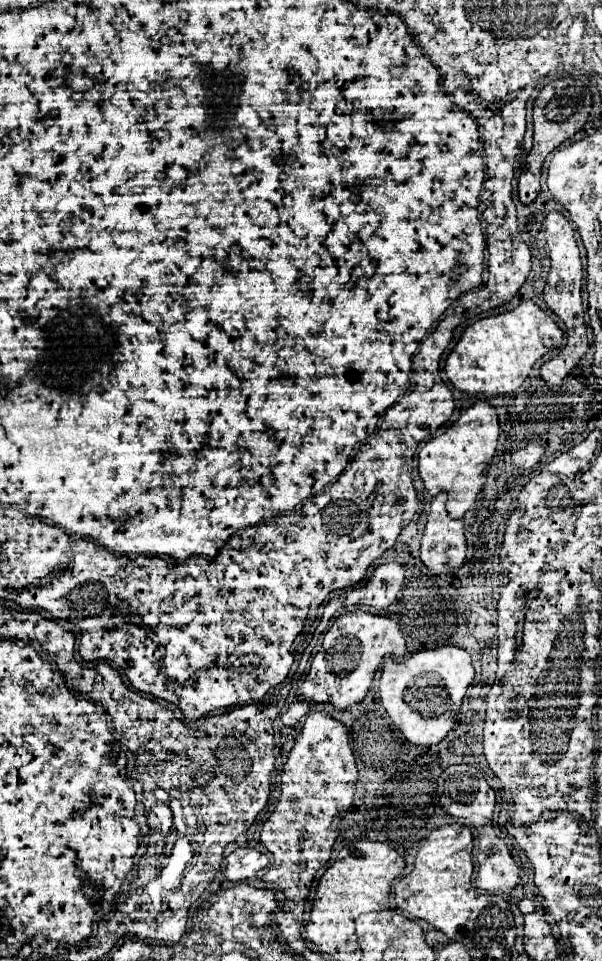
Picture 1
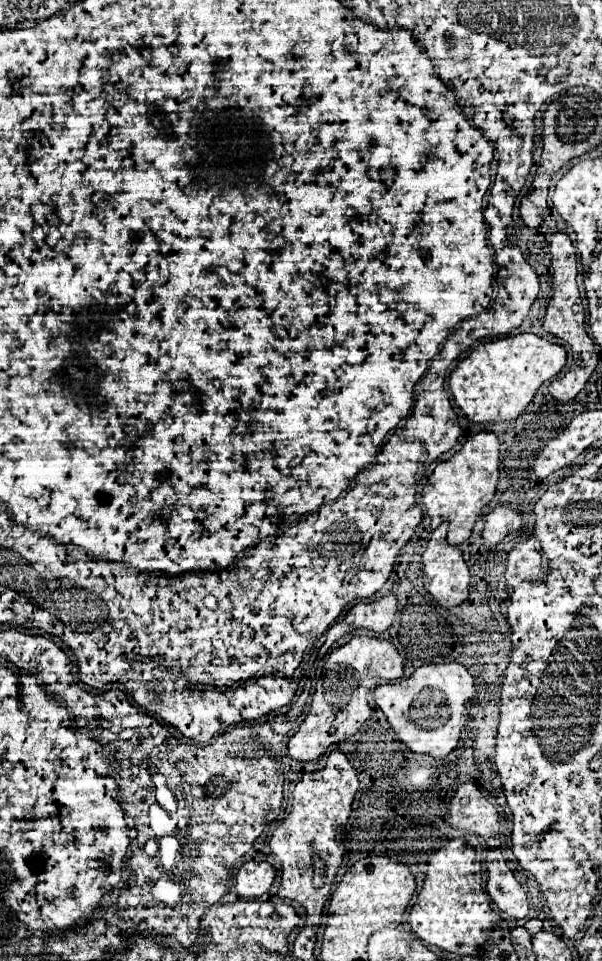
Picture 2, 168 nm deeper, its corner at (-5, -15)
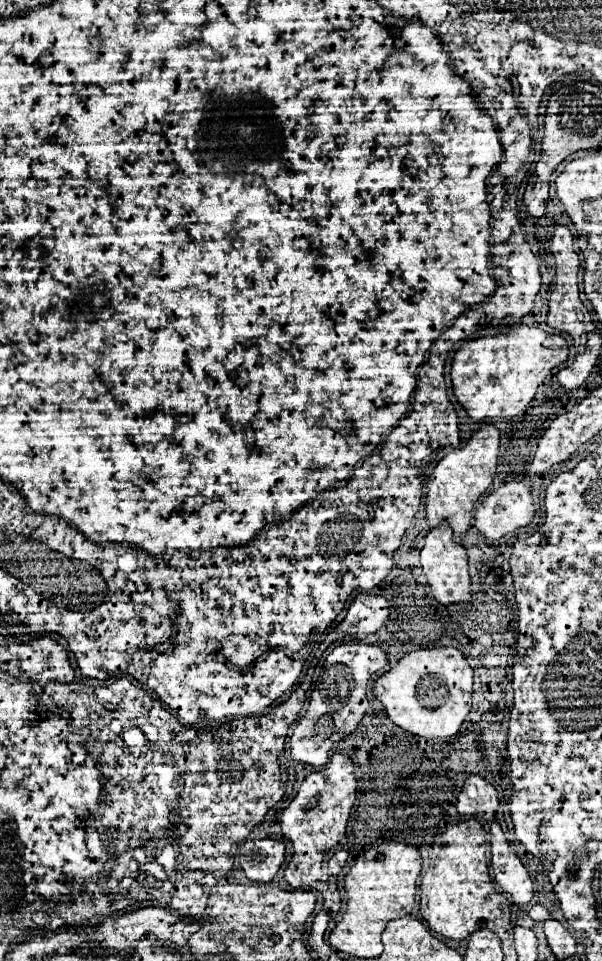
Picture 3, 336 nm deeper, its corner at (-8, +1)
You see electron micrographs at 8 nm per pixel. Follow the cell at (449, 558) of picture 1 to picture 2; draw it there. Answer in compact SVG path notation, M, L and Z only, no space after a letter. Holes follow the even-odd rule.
M442 522L436 530L442 530L438 532L436 538L432 538L422 554L422 572L426 574L424 576L424 588L434 596L434 600L444 606L444 608L450 608L450 606L458 606L462 604L464 600L468 600L468 584L470 584L470 570L464 562L464 556L462 556L462 550L458 546L452 546L448 544L446 540L446 530L448 530L448 524Z

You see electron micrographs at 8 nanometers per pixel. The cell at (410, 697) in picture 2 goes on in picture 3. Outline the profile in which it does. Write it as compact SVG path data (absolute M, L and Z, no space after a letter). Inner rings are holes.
M421 648L405 654L397 666L385 672L375 682L375 698L383 704L389 720L399 728L421 736L421 738L449 738L459 732L465 716L471 710L471 692L473 692L473 668L467 658L457 648Z

